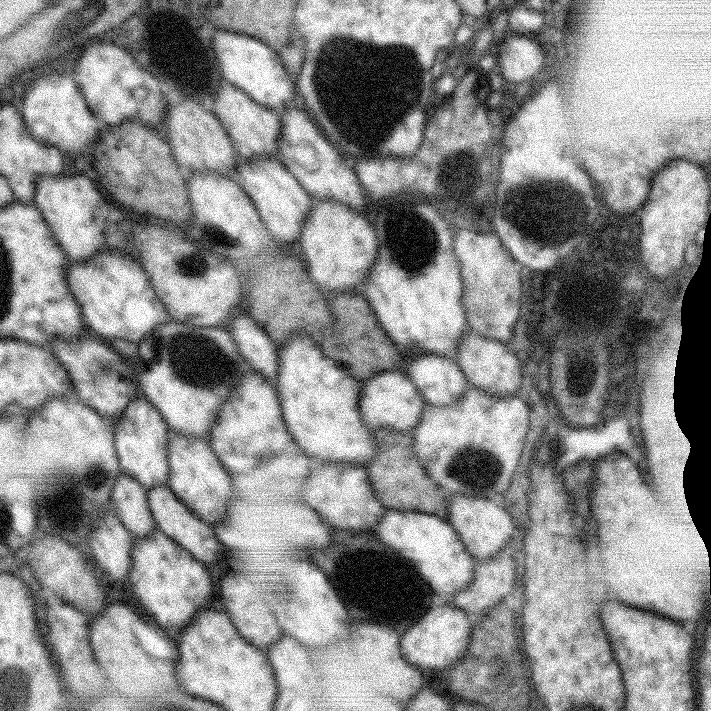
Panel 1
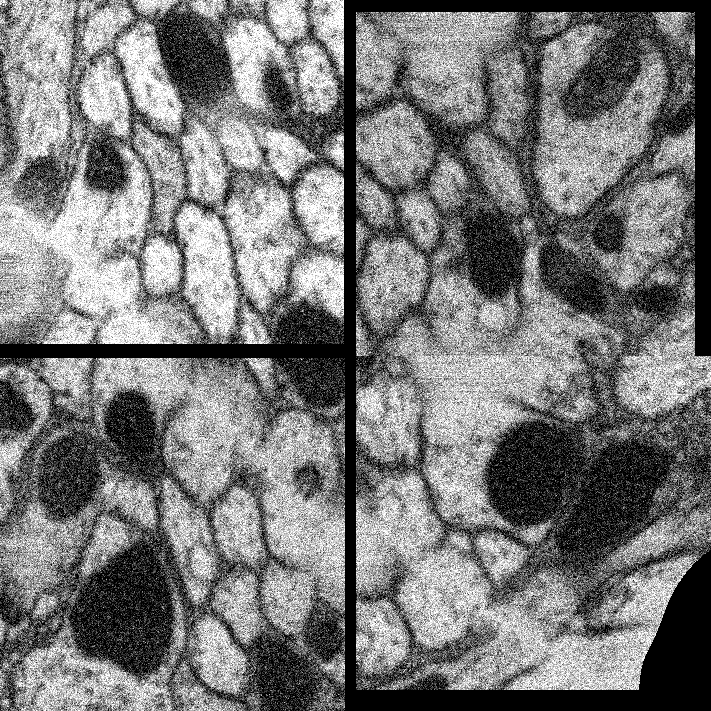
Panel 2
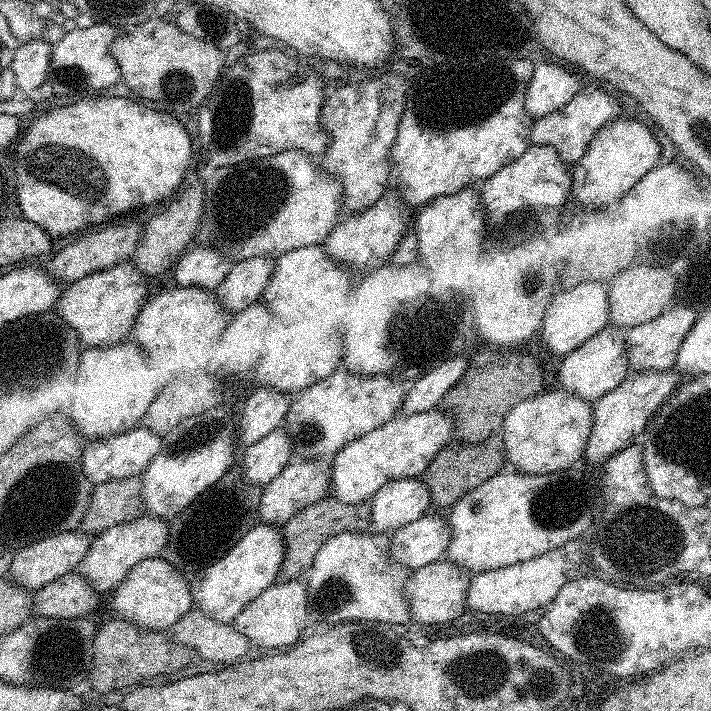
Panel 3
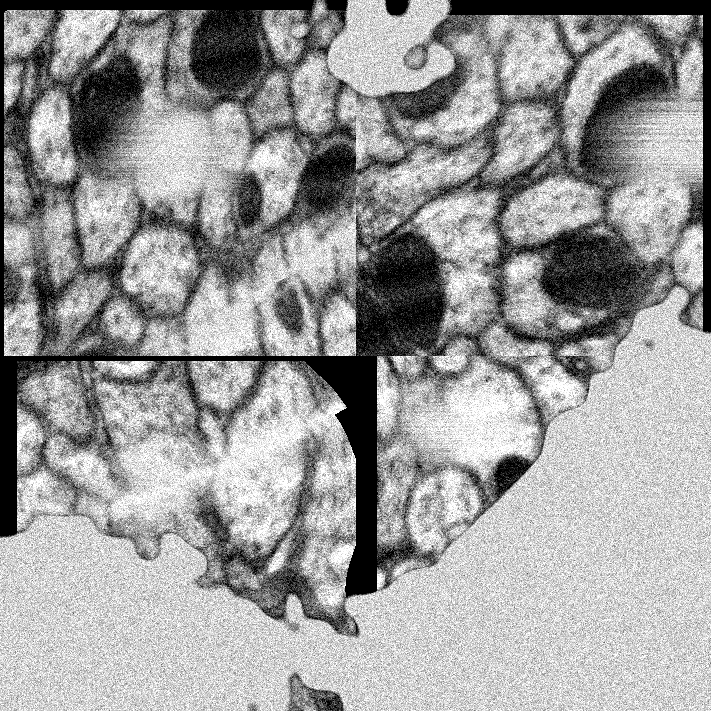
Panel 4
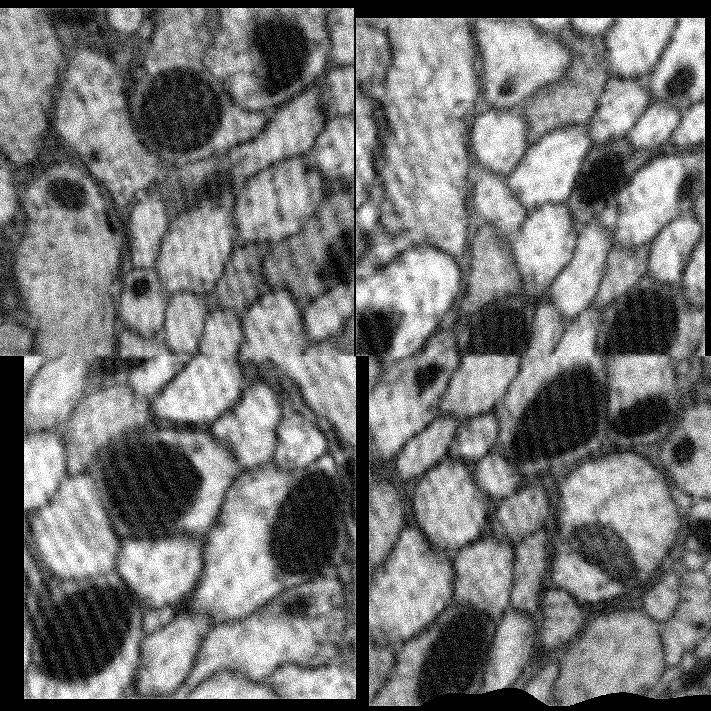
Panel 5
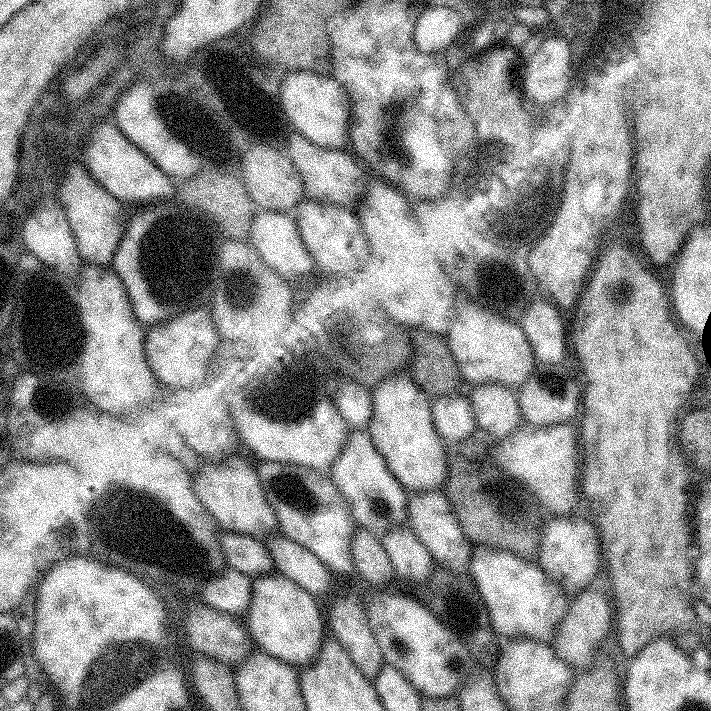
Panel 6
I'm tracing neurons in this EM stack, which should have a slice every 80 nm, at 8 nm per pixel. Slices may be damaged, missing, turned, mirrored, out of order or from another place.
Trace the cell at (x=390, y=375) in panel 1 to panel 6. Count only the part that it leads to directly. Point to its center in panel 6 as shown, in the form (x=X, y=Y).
(x=452, y=415)

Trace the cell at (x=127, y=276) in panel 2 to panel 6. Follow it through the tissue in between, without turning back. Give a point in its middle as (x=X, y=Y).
(x=496, y=409)

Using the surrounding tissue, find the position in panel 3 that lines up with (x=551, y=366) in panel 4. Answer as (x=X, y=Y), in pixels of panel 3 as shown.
(x=478, y=606)

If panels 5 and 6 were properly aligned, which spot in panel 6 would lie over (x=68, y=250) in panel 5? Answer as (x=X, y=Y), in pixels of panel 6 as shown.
(x=633, y=352)

